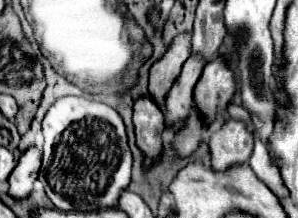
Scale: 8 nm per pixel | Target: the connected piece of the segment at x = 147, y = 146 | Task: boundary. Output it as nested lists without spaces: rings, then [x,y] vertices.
[[[150,95],[136,99],[134,125],[136,125],[136,143],[146,155],[146,165],[150,165],[162,151],[162,131],[164,131],[164,113]]]

